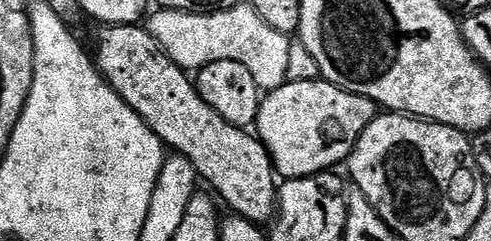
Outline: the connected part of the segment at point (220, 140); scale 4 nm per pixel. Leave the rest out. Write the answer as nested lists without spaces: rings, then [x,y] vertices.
[[[135,24],[112,26],[103,31],[98,38],[96,65],[113,90],[146,121],[146,126],[152,128],[152,132],[156,132],[163,147],[174,146],[175,155],[187,158],[194,165],[195,175],[201,181],[203,178],[204,181],[210,182],[209,189],[223,203],[226,201],[231,206],[229,209],[233,213],[239,214],[241,218],[247,218],[250,222],[269,223],[276,213],[278,186],[276,185],[275,166],[271,162],[265,144],[259,141],[249,129],[228,124],[228,120],[224,120],[224,116],[217,114],[199,96],[197,85],[192,81],[191,75],[187,71],[181,70],[158,47],[158,42],[152,37],[149,29]]]

